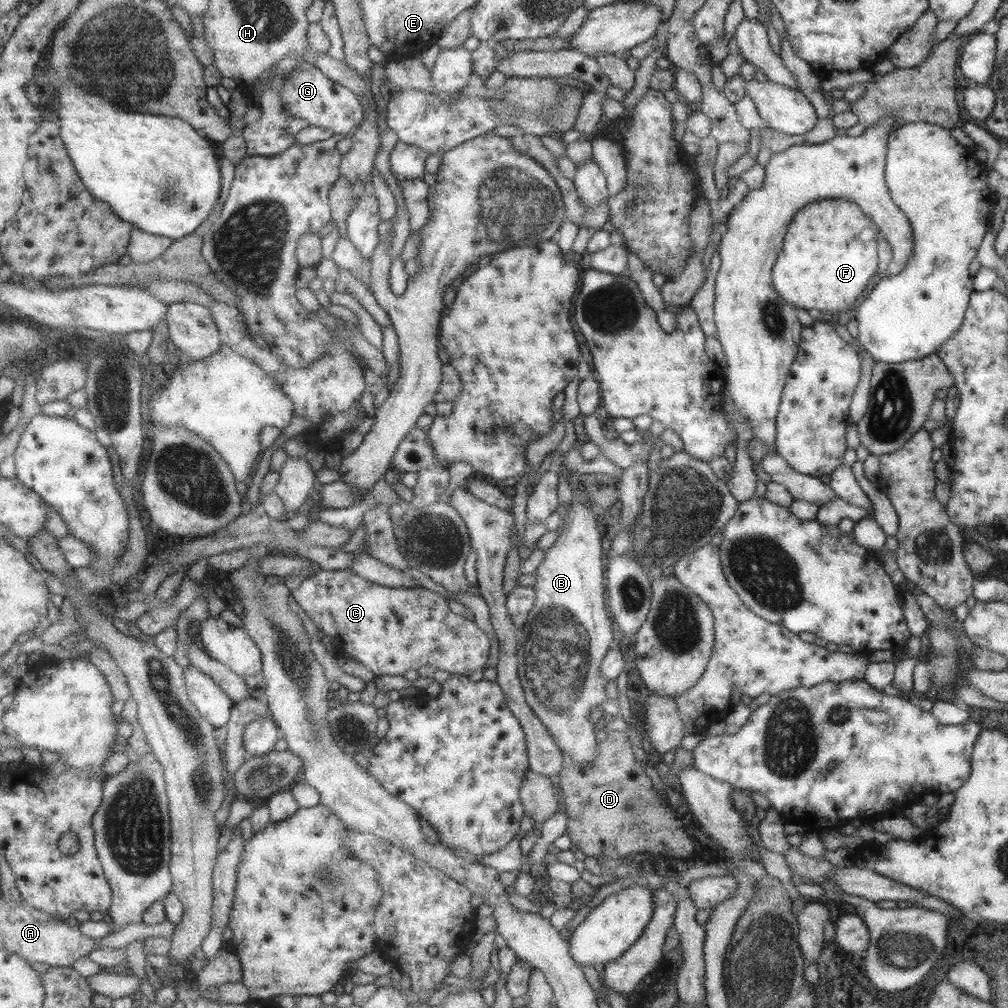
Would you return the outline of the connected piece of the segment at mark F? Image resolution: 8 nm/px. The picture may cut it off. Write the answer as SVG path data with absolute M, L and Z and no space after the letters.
M819 199L799 208L791 217L791 224L783 236L783 250L771 270L773 288L783 300L797 310L819 312L825 317L829 312L843 312L855 302L867 280L877 266L877 228L871 219L854 203L845 199Z

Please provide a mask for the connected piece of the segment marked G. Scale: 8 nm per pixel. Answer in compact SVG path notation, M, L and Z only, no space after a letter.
M297 59L296 64L293 68L293 70L288 74L291 75L291 78L285 79L285 83L283 83L283 89L281 89L281 98L285 100L285 104L287 104L287 108L284 108L284 106L281 106L283 109L288 109L291 114L293 114L295 117L299 117L301 119L306 119L311 126L319 126L323 128L329 128L329 130L333 130L335 134L347 134L348 136L352 136L356 129L360 127L360 125L363 123L365 110L363 108L363 104L361 104L361 98L359 98L359 95L353 91L353 89L347 88L347 85L343 85L339 83L339 81L331 79L331 77L328 77L326 73L324 73L321 69L318 69L315 65L311 63L307 63L307 61L303 61L302 59Z

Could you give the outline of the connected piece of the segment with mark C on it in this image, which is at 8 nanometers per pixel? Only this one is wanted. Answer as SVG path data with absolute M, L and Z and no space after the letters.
M319 569L315 574L304 577L304 580L301 581L300 586L292 591L292 596L296 602L301 606L305 611L305 614L315 623L317 626L321 626L321 629L327 636L331 639L331 644L336 650L337 656L351 657L359 660L359 662L365 664L369 667L376 675L391 674L391 675L404 675L407 670L419 670L421 666L435 666L439 670L446 670L447 672L458 675L458 674L473 674L477 670L482 670L487 667L487 660L489 660L489 654L491 654L491 638L489 634L486 634L475 624L474 620L469 620L465 616L459 616L455 614L449 604L447 603L448 599L443 598L441 594L433 592L424 587L399 587L391 588L390 586L383 586L382 584L377 584L359 576L347 570L324 570Z

